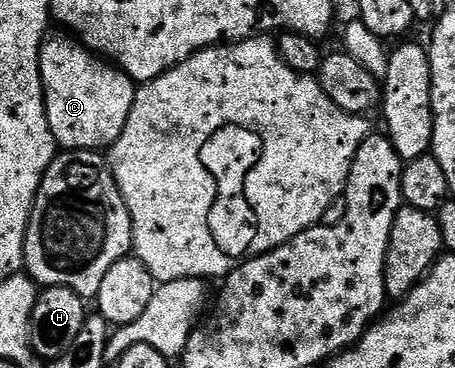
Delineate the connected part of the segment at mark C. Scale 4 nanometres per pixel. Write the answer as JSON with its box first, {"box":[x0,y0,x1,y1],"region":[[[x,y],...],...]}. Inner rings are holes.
{"box":[39,32,138,151],"region":[[[65,32],[60,33],[50,33],[46,37],[45,43],[41,46],[41,59],[39,60],[45,93],[45,111],[47,120],[51,124],[51,132],[62,151],[104,151],[120,140],[123,128],[127,124],[127,116],[131,116],[131,108],[137,105],[138,87],[124,70],[82,46],[76,37]]]}

